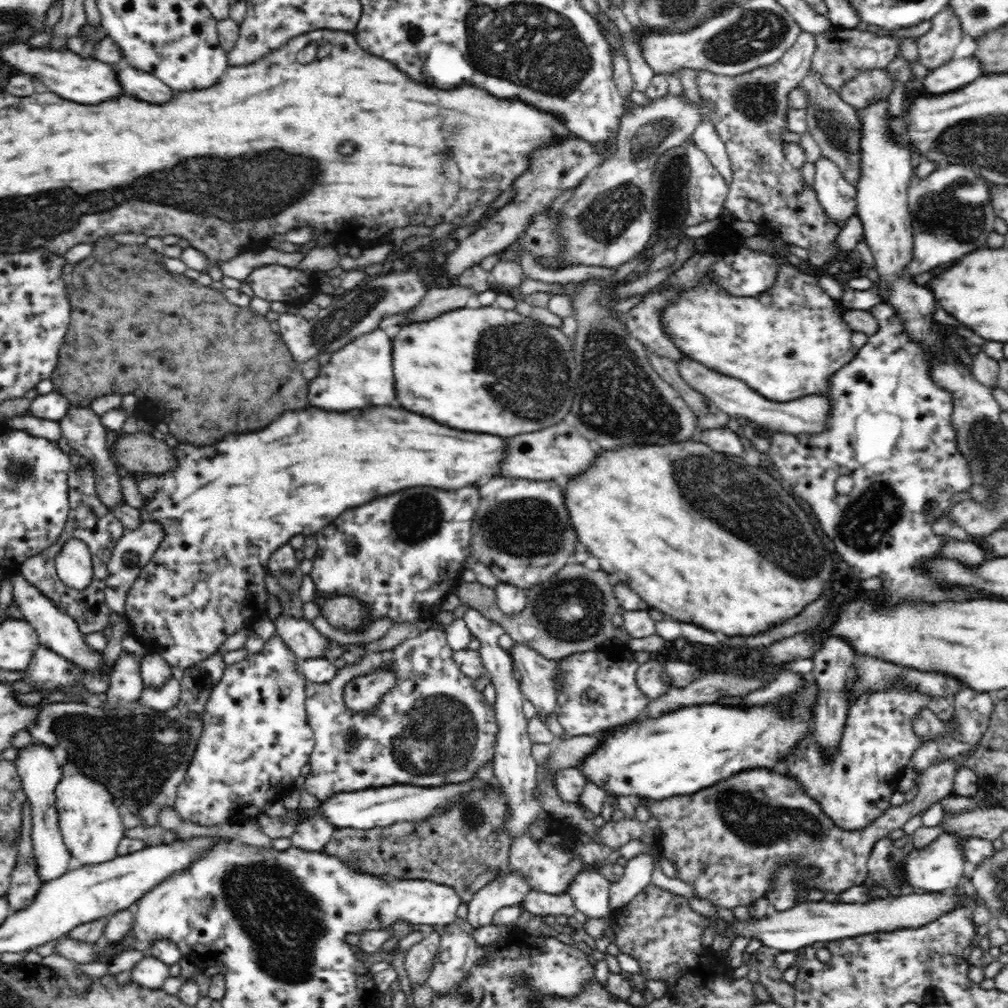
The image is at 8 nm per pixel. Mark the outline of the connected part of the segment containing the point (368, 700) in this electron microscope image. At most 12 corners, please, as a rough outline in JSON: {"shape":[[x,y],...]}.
{"shape":[[395,669],[352,678],[344,702],[353,711],[371,711],[396,684]]}

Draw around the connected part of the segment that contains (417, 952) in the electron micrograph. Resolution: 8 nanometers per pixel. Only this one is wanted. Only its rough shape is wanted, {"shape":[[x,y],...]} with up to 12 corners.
{"shape":[[426,931],[406,951],[404,967],[414,991],[424,984],[440,952],[441,935]]}

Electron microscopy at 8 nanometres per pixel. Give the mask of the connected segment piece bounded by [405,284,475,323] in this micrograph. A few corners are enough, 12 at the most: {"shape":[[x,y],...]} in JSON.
{"shape":[[459,284],[428,289],[405,323],[464,308],[473,290]]}

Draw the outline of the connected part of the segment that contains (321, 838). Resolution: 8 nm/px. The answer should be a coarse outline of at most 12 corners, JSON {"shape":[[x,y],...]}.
{"shape":[[319,812],[296,823],[291,846],[321,853],[335,830]]}

